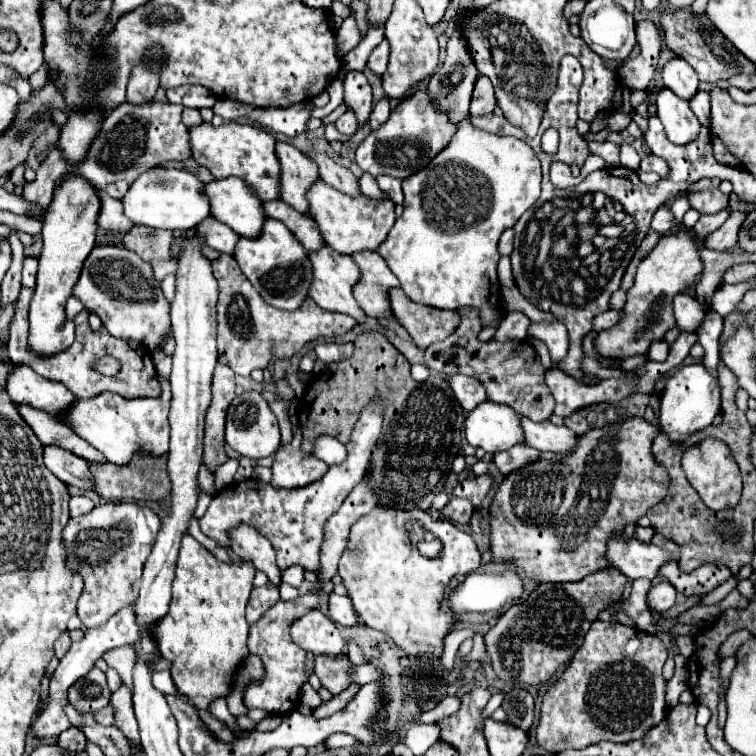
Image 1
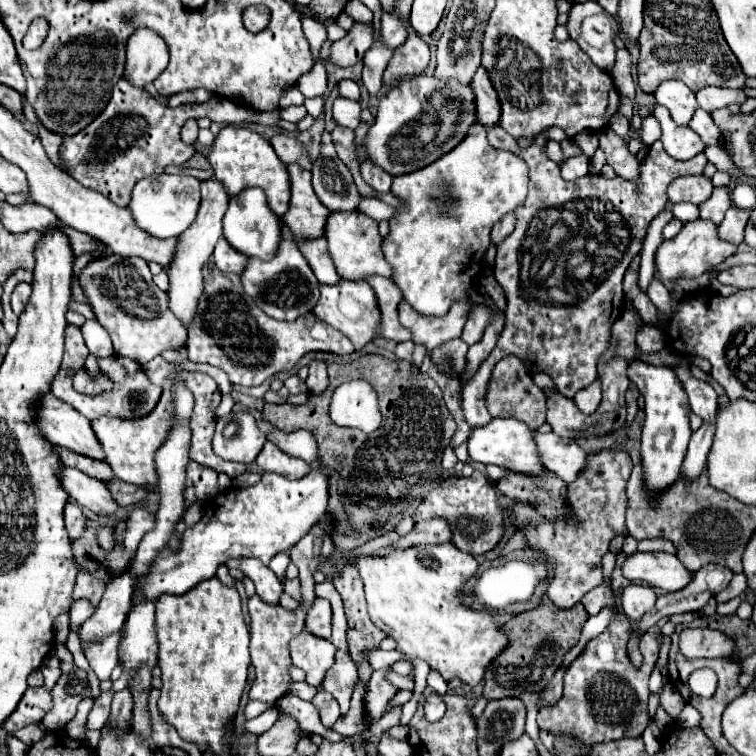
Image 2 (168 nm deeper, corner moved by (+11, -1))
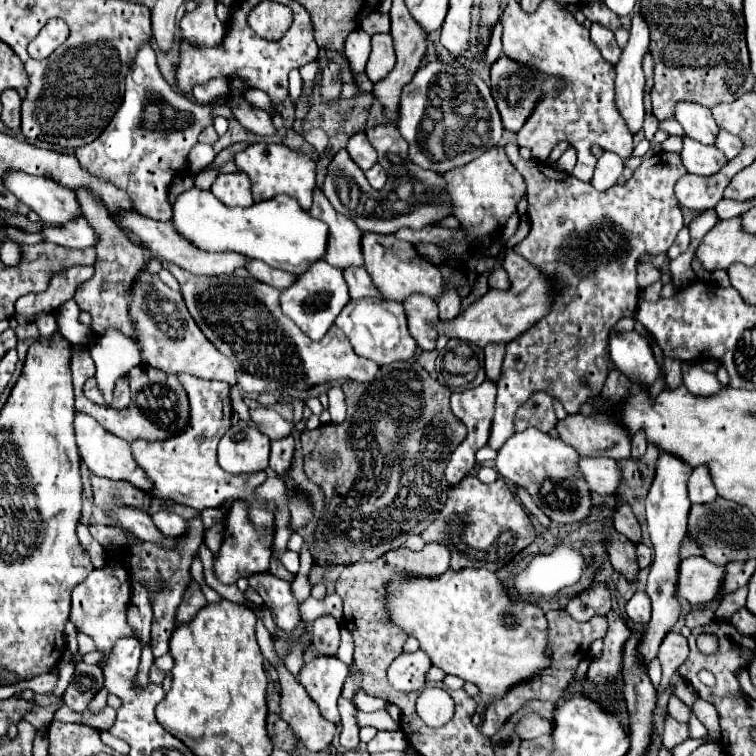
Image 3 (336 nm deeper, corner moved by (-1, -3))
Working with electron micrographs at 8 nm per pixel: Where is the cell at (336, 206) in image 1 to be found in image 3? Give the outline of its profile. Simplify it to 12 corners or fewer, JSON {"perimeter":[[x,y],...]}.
{"perimeter":[[362,233],[362,257],[384,299],[436,299],[436,265],[394,235]]}

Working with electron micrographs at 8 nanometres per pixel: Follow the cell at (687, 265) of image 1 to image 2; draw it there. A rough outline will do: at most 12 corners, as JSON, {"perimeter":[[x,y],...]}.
{"perimeter":[[712,221],[684,223],[656,253],[664,281],[700,277],[738,251]]}

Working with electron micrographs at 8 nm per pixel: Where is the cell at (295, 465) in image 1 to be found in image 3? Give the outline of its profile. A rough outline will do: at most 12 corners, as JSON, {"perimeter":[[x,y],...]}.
{"perimeter":[[294,439],[272,441],[270,467],[284,475],[294,459]]}

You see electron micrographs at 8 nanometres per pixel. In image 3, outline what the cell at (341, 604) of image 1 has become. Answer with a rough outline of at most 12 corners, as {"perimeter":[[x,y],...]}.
{"perimeter":[[322,615],[310,629],[320,655],[336,655],[340,625],[332,615]]}

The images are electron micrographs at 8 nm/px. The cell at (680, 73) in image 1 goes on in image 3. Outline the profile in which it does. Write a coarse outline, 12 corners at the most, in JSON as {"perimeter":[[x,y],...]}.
{"perimeter":[[678,101],[674,119],[690,139],[712,145],[720,127],[708,107]]}

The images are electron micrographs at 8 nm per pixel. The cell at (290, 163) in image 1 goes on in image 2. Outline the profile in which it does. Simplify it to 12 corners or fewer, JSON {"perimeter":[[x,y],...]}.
{"perimeter":[[288,165],[296,241],[324,237],[332,211],[312,191],[310,171]]}

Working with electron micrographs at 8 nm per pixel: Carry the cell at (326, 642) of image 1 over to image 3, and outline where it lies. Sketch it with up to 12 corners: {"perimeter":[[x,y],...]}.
{"perimeter":[[316,655],[298,675],[322,717],[340,723],[348,675],[338,657]]}

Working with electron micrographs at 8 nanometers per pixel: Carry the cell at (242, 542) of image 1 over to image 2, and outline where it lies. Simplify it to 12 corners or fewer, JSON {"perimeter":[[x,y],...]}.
{"perimeter":[[230,559],[256,585],[264,603],[278,605],[284,585],[260,559]]}

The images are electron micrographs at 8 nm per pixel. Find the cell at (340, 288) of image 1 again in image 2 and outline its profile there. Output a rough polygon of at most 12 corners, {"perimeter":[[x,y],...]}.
{"perimeter":[[366,281],[322,285],[314,315],[356,351],[378,337],[380,309]]}

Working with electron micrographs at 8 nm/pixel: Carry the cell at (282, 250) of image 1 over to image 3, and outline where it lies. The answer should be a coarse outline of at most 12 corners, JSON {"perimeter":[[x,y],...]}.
{"perimeter":[[314,261],[280,309],[320,339],[350,301],[342,269]]}

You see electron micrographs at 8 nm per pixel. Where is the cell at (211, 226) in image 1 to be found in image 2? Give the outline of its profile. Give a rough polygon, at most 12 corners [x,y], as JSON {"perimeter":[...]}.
{"perimeter":[[224,237],[214,249],[214,263],[224,273],[240,275],[248,257]]}

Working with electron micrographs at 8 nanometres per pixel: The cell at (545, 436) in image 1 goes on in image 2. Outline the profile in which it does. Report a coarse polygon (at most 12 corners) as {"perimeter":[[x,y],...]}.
{"perimeter":[[536,431],[548,471],[568,485],[580,477],[588,453],[576,441]]}

